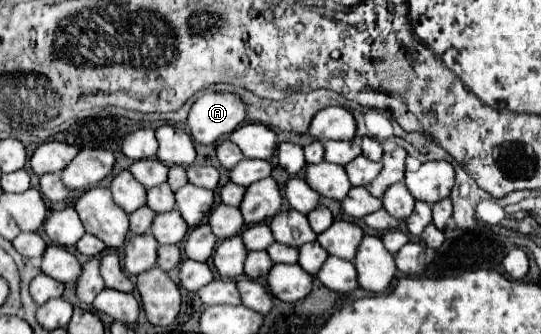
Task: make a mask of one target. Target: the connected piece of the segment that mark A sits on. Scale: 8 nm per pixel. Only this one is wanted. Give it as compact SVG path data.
M206 93L188 113L188 129L194 141L212 145L222 135L232 133L244 121L244 105L232 93Z

